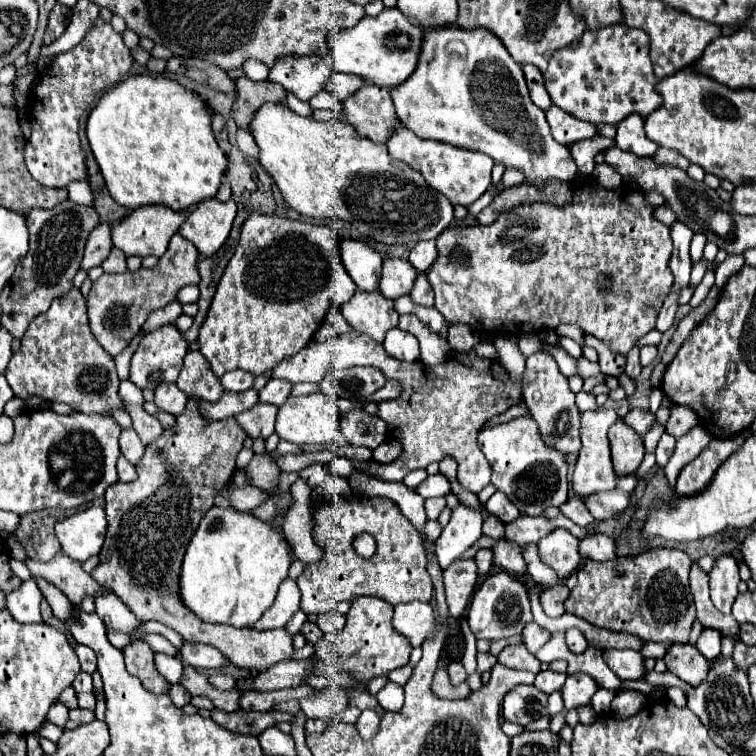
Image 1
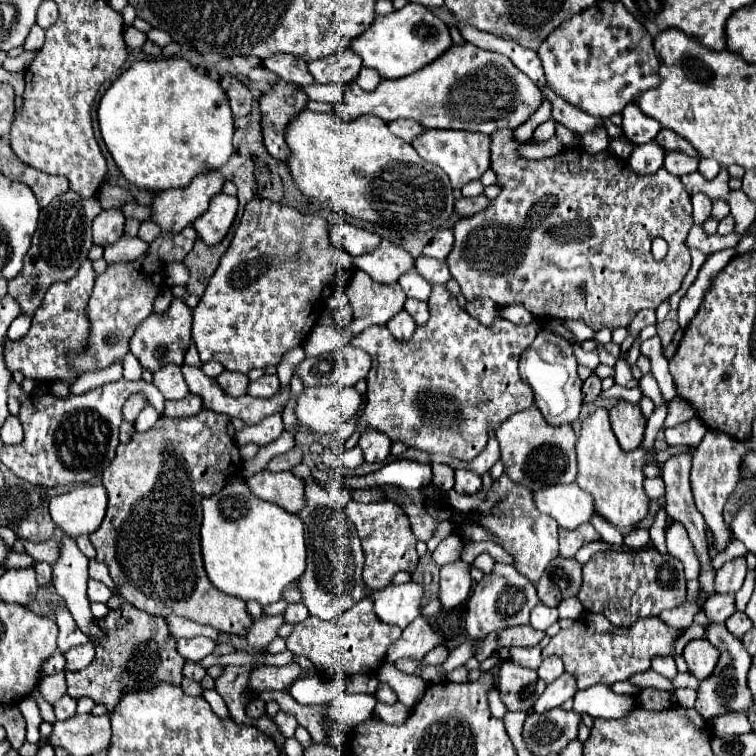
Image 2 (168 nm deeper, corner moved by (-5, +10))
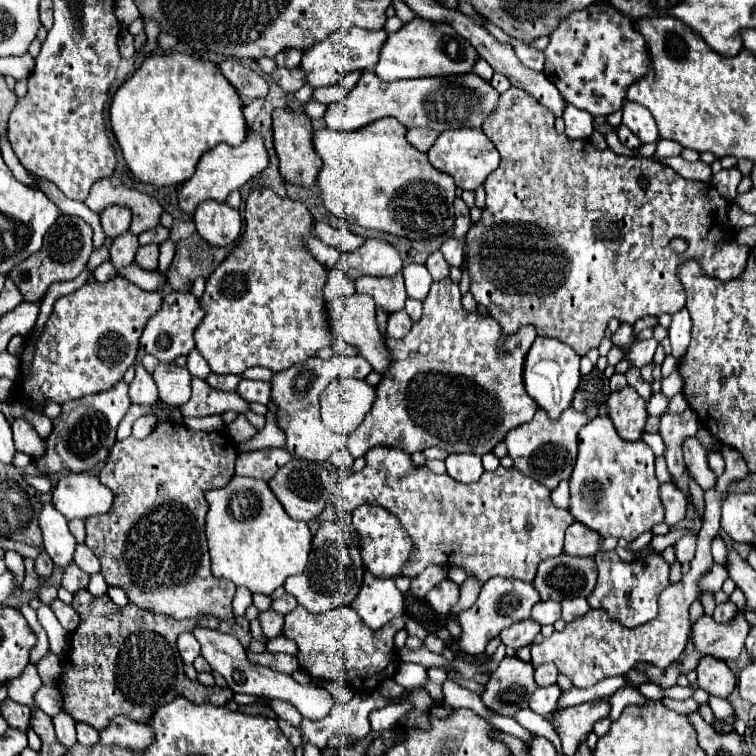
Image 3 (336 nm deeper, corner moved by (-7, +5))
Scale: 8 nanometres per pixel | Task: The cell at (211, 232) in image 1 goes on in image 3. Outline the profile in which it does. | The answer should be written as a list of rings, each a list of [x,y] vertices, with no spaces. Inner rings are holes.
[[[203,202],[193,220],[201,238],[207,240],[211,246],[229,246],[241,234],[239,210],[227,204]]]

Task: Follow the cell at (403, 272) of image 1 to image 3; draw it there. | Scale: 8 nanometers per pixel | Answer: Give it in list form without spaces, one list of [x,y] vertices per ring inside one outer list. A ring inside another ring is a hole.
[[[375,238],[349,254],[341,254],[337,268],[351,280],[361,276],[393,276],[403,270],[403,260],[389,242]]]

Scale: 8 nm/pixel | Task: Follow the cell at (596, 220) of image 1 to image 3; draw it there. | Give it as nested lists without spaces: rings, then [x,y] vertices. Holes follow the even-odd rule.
[[[511,86],[507,92],[501,94],[501,102],[499,102],[497,110],[489,116],[489,122],[485,122],[485,126],[483,126],[483,132],[489,136],[489,140],[493,140],[495,148],[501,154],[501,164],[485,180],[487,204],[485,204],[481,220],[475,222],[465,236],[465,248],[467,248],[465,256],[467,256],[467,270],[471,276],[469,292],[473,294],[473,298],[477,300],[479,306],[483,306],[487,310],[495,308],[495,320],[503,326],[505,334],[517,332],[517,326],[533,324],[537,328],[539,336],[559,338],[561,342],[567,342],[579,356],[585,356],[587,350],[597,348],[601,344],[601,340],[605,338],[607,322],[611,318],[617,318],[619,322],[625,322],[625,324],[635,324],[637,320],[641,320],[647,314],[661,316],[665,312],[667,314],[679,312],[685,306],[685,288],[677,274],[677,266],[685,264],[687,260],[699,262],[699,266],[703,268],[703,274],[707,274],[711,280],[727,282],[741,274],[741,270],[745,268],[745,262],[747,262],[747,246],[737,246],[735,242],[731,242],[731,244],[725,242],[725,246],[721,250],[713,250],[713,244],[719,240],[723,242],[729,232],[729,220],[727,220],[727,210],[725,210],[725,206],[729,208],[729,202],[723,196],[719,196],[719,192],[715,190],[713,184],[685,180],[673,168],[653,162],[651,158],[629,158],[629,156],[615,154],[609,148],[597,150],[597,148],[593,148],[593,144],[589,140],[569,140],[565,134],[555,132],[553,122],[555,122],[555,118],[553,118],[553,114],[549,114],[549,110],[545,110],[545,106],[541,106],[535,98],[529,98],[529,94],[525,94],[525,90],[517,90]],[[641,180],[647,180],[647,188],[641,186]],[[677,236],[681,236],[689,242],[689,248],[685,250],[683,256],[677,256],[669,248],[669,242]]]

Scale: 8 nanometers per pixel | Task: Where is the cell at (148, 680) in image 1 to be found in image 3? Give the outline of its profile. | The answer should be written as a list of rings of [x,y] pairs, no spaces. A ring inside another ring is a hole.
[[[81,590],[81,594],[75,596],[73,608],[79,612],[81,622],[75,634],[71,634],[63,676],[57,688],[63,696],[63,710],[77,722],[87,722],[95,730],[105,728],[107,722],[119,714],[137,722],[147,722],[157,706],[163,706],[177,696],[185,696],[197,704],[209,702],[215,706],[225,706],[233,700],[229,688],[205,688],[199,682],[187,680],[177,650],[179,634],[185,630],[191,632],[197,624],[217,628],[219,620],[175,620],[171,616],[149,614],[149,610],[141,610],[133,604],[117,606],[109,596],[97,598],[87,590]]]

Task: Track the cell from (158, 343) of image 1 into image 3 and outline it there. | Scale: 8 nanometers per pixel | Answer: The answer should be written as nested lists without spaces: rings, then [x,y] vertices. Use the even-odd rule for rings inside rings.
[[[169,292],[163,298],[163,304],[157,314],[153,314],[141,334],[141,352],[155,356],[161,364],[173,364],[179,356],[187,356],[193,348],[193,330],[203,320],[203,310],[199,306],[199,300],[191,292]]]

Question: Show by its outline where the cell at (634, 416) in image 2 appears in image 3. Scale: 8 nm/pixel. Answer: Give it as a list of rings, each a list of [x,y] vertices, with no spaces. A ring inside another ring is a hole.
[[[625,386],[621,392],[613,392],[607,404],[609,404],[607,412],[615,424],[617,434],[627,442],[641,440],[647,420],[645,400],[631,386]]]

